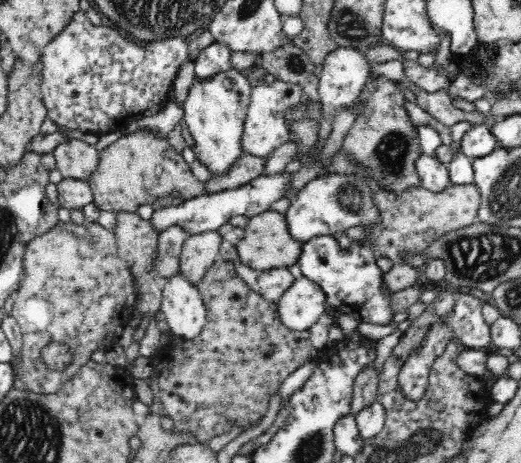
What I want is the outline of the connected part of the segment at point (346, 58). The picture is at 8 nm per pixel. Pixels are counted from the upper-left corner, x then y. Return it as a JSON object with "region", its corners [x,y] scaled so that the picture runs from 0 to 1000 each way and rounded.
{"region":[[[651,102],[626,121],[618,138],[618,153],[610,164],[612,218],[622,231],[622,238],[618,238],[618,268],[614,268],[614,313],[622,313],[633,289],[641,238],[651,242],[656,231],[666,231],[674,220],[679,220],[699,179],[706,175],[710,160],[710,134],[683,104]]]}

